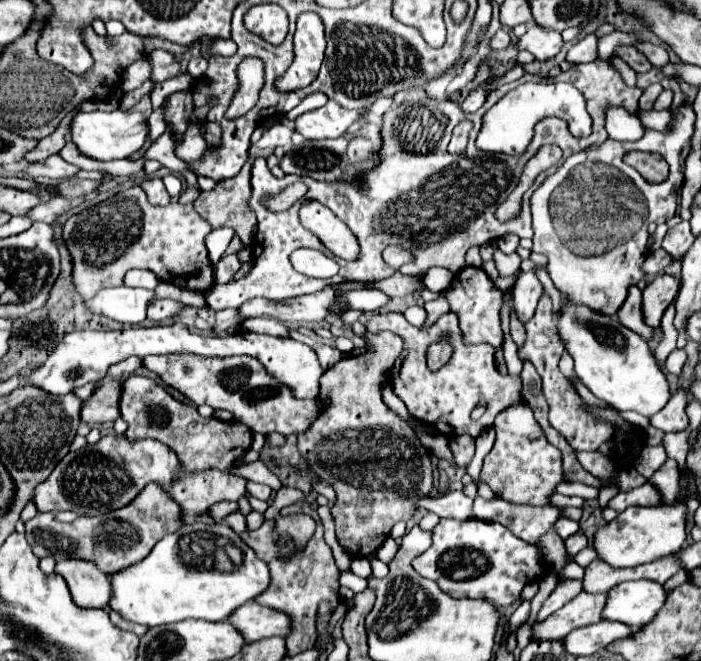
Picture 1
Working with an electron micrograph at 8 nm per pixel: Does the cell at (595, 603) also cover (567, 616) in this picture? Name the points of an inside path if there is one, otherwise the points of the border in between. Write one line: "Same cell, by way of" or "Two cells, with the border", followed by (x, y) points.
Same cell, by way of (581, 608)

